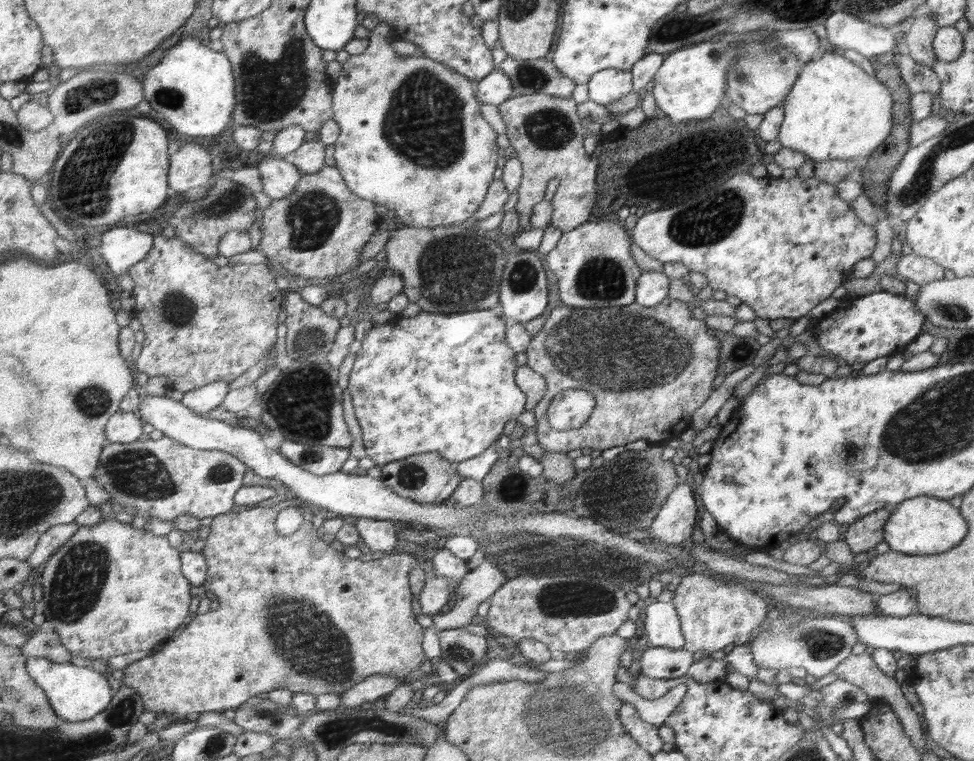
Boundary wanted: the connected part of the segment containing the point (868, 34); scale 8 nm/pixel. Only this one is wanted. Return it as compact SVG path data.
M834 12L825 21L824 29L833 48L856 50L868 58L893 52L897 46L888 27L874 26L844 12Z

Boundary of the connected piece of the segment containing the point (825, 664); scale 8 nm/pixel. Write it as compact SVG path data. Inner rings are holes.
M822 615L812 619L802 619L794 627L786 627L779 616L772 625L762 629L752 641L748 642L752 660L758 668L774 668L778 672L785 672L788 668L802 666L808 675L820 679L838 668L842 661L850 656L852 646L856 644L856 632L854 626L848 621L836 615Z

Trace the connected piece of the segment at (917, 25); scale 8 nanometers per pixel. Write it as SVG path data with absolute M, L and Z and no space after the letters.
M921 12L916 14L914 24L910 26L910 30L903 38L906 46L908 46L909 55L914 60L929 67L932 67L932 64L938 60L933 47L933 40L938 29L939 27L933 15L924 15Z

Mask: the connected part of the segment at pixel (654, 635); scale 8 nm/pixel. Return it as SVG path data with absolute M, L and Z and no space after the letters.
M672 602L651 603L646 609L644 628L649 646L671 649L682 649L684 646L680 619Z

